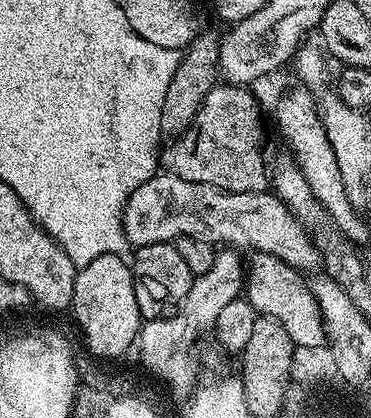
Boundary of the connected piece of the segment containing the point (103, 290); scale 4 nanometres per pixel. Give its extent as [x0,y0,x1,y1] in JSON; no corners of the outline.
[70,254,142,362]

